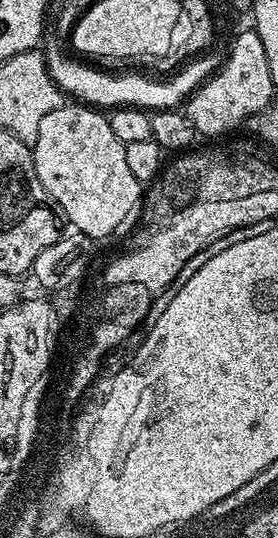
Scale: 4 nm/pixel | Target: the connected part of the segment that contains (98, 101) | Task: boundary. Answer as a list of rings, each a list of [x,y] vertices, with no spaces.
[[[50,35],[45,38],[42,54],[47,61],[48,71],[52,80],[67,96],[74,95],[79,102],[98,108],[115,109],[119,106],[137,106],[141,110],[159,111],[169,110],[179,106],[189,95],[195,91],[207,78],[215,74],[223,62],[217,58],[204,60],[202,63],[186,65],[182,71],[172,79],[156,81],[154,77],[145,75],[131,75],[130,77],[114,77],[112,74],[98,73],[90,69],[87,62],[74,60],[62,53],[63,43],[57,36]]]

